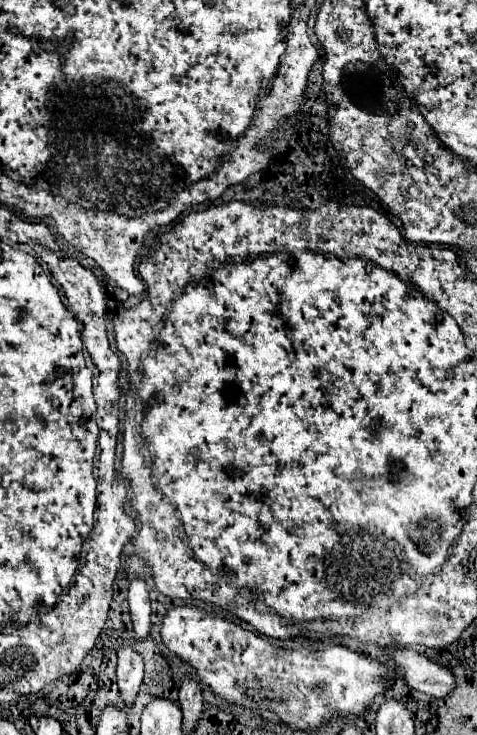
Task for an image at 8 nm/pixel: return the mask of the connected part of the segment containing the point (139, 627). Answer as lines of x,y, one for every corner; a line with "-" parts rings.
133,580
129,588
129,614
133,622
133,638
135,640
145,640
149,636
149,626
151,626
151,606
149,606
149,592
145,588
143,580

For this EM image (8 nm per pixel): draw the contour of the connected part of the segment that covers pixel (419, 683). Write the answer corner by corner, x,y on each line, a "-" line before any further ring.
391,650
393,660
401,666
405,682
433,698
445,698
455,688
455,676
415,650

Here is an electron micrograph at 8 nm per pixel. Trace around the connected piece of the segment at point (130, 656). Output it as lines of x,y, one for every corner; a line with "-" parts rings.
123,646
117,652
117,656
119,656
117,686
123,696
125,706
131,706
135,702
135,696
137,696
141,680
143,680
143,660
131,646

